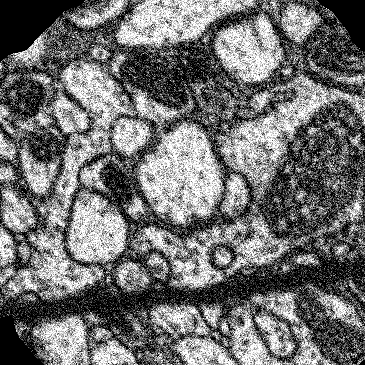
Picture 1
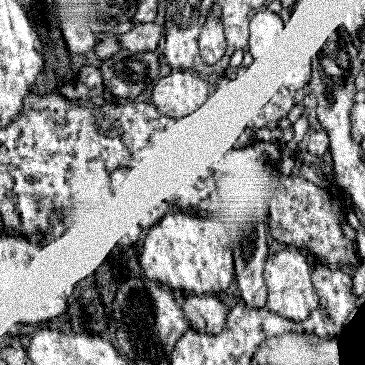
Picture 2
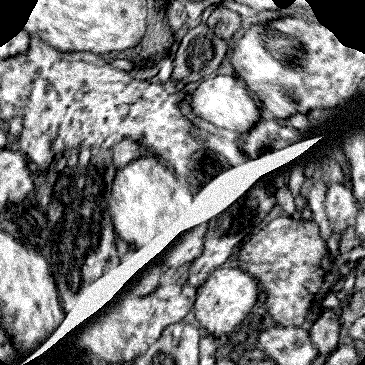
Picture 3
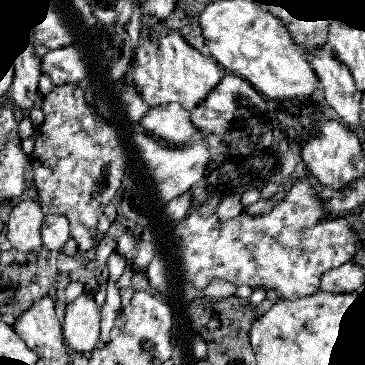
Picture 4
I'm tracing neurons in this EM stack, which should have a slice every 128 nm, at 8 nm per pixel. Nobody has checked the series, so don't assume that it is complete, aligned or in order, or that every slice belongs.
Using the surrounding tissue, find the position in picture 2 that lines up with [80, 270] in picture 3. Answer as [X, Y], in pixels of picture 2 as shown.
[150, 331]

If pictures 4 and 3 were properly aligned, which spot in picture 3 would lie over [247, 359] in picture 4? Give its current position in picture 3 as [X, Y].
[149, 21]

